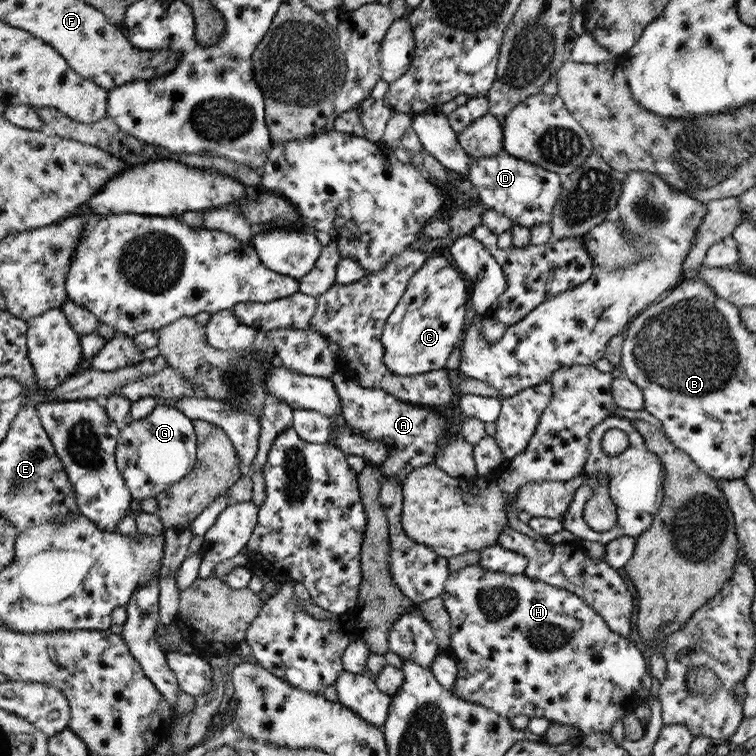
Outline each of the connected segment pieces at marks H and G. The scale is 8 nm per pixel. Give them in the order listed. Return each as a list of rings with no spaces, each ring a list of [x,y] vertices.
[[[476,564],[449,573],[445,579],[443,591],[438,597],[441,598],[444,609],[449,615],[449,650],[451,650],[451,656],[453,656],[457,667],[455,682],[453,682],[453,694],[459,699],[487,707],[497,715],[508,719],[523,714],[527,718],[544,718],[551,722],[573,726],[580,731],[580,734],[610,734],[610,729],[617,718],[622,719],[626,713],[633,712],[635,707],[649,696],[651,674],[645,667],[645,660],[643,660],[641,652],[627,637],[611,632],[595,610],[587,606],[582,598],[567,590],[529,578],[525,574],[489,571],[489,569]]]
[[[160,402],[144,418],[120,426],[114,456],[130,496],[136,500],[155,498],[171,483],[182,480],[195,464],[196,438],[192,422],[170,403]]]

